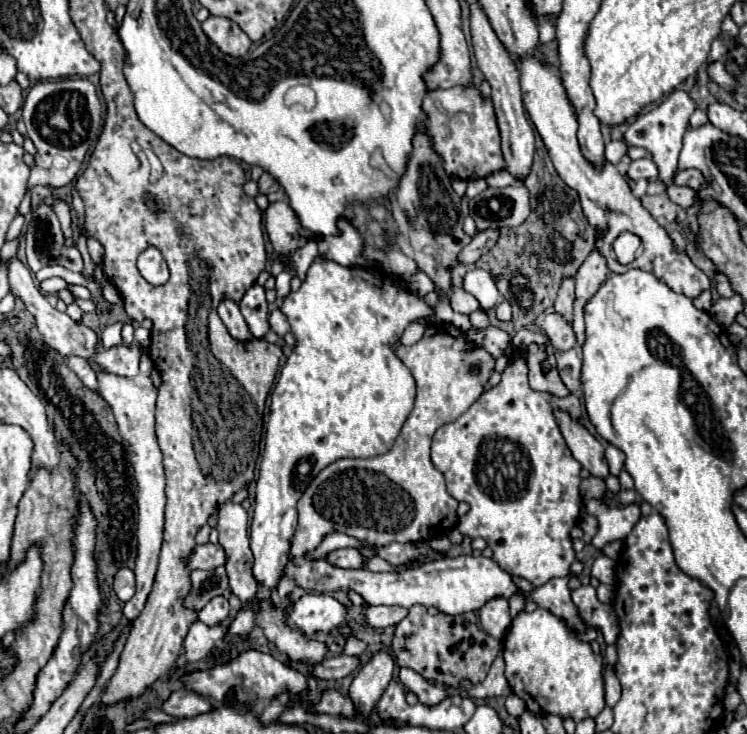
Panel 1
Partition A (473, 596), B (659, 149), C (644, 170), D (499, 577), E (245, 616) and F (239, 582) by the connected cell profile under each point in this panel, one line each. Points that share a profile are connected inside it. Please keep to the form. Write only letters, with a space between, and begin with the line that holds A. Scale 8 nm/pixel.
A D
B
C
E
F

